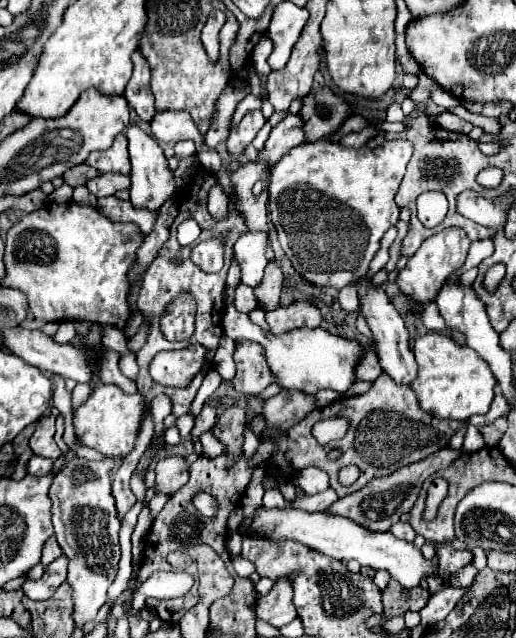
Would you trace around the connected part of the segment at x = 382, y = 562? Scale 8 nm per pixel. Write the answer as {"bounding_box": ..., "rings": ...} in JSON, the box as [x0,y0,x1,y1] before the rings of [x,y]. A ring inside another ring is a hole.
{"bounding_box":[241,507,437,589],"rings":[[[261,507],[255,511],[251,525],[247,529],[243,529],[241,535],[243,537],[261,537],[261,539],[269,539],[273,543],[297,541],[313,551],[319,551],[319,553],[329,555],[339,561],[357,559],[361,565],[369,565],[373,569],[387,569],[391,573],[391,577],[397,579],[407,589],[417,587],[423,575],[427,577],[437,571],[437,567],[431,561],[423,559],[421,551],[413,543],[401,541],[387,531],[385,533],[369,531],[369,529],[357,525],[349,517],[339,517],[339,515],[333,515],[327,511],[309,513],[303,509],[293,509],[293,507],[287,507],[287,509]]]}

